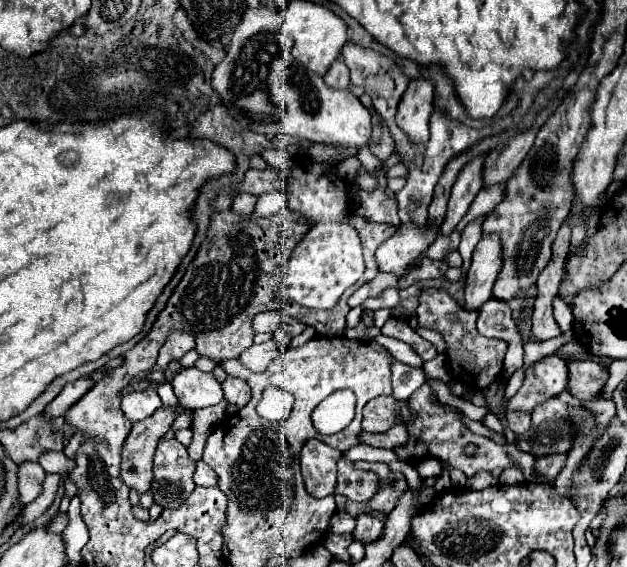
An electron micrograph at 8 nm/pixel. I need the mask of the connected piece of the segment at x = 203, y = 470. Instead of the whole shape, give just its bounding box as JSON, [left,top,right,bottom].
[194,459,216,485]

